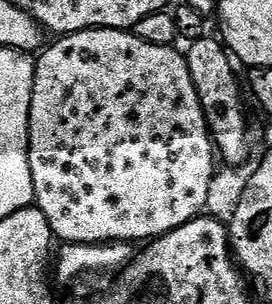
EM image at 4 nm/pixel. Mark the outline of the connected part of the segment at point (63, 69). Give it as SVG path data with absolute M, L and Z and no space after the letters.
M87 29L81 33L69 33L53 41L56 42L52 46L49 44L35 58L36 74L28 120L28 158L30 175L34 179L34 205L42 211L42 215L46 215L53 238L60 240L61 237L61 242L70 245L107 245L137 243L136 241L148 243L201 216L207 210L204 208L212 193L212 176L216 173L218 157L214 152L212 135L208 132L202 103L198 103L198 91L194 91L194 79L190 79L187 56L171 45L154 47L154 43L138 39L135 32L122 29Z

